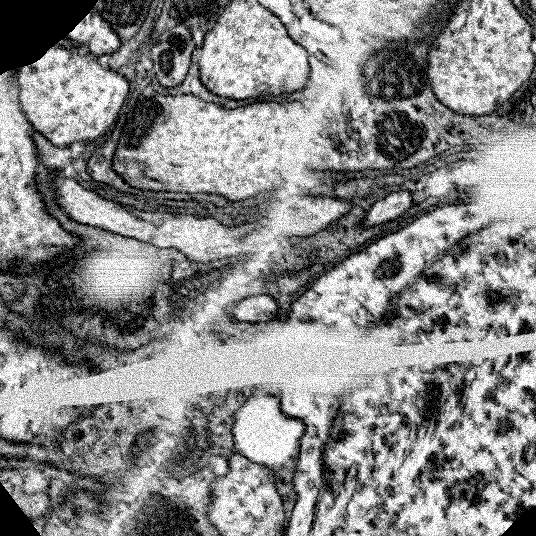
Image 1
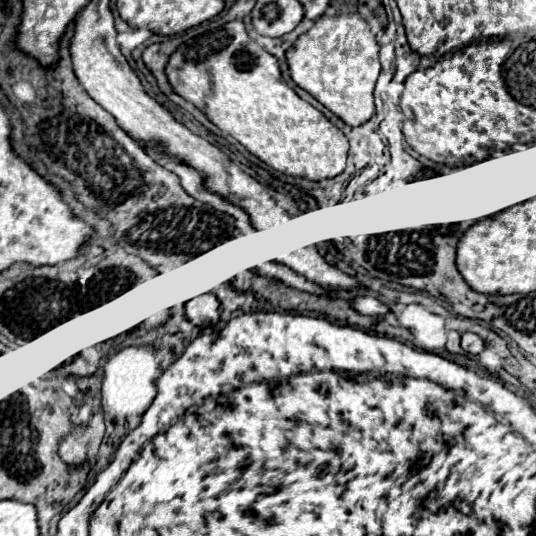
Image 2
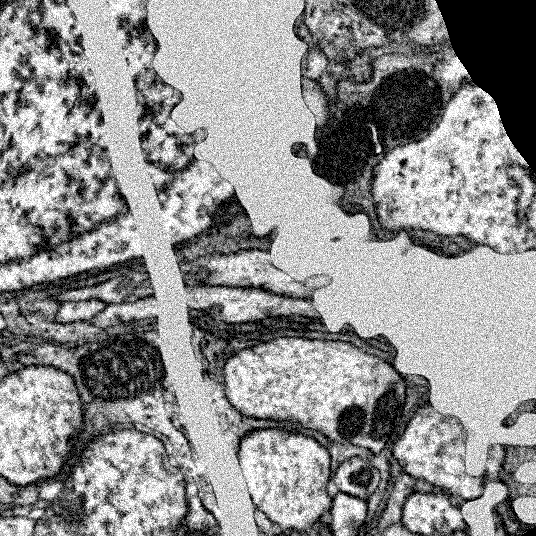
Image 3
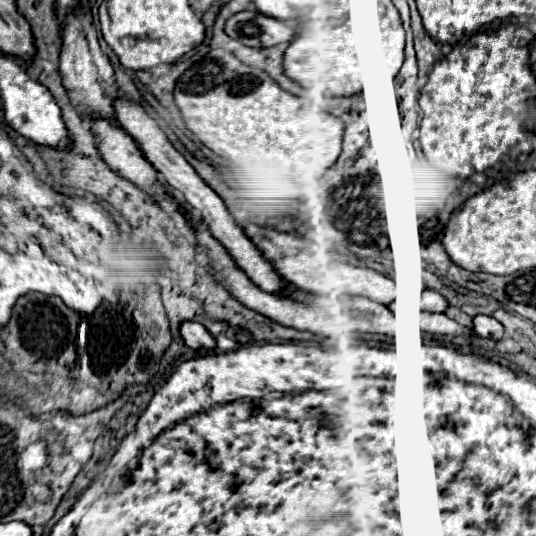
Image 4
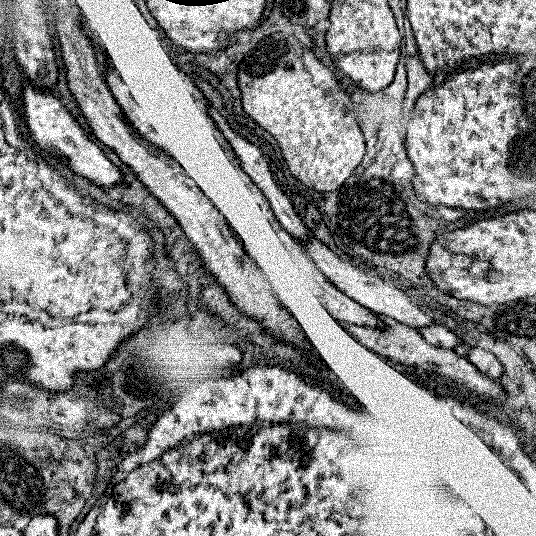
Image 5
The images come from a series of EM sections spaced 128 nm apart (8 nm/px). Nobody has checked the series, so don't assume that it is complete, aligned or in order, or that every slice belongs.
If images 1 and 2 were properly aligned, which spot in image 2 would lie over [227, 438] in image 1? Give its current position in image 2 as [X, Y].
[95, 366]

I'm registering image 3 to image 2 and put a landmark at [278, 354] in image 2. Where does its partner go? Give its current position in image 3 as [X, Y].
[185, 203]

